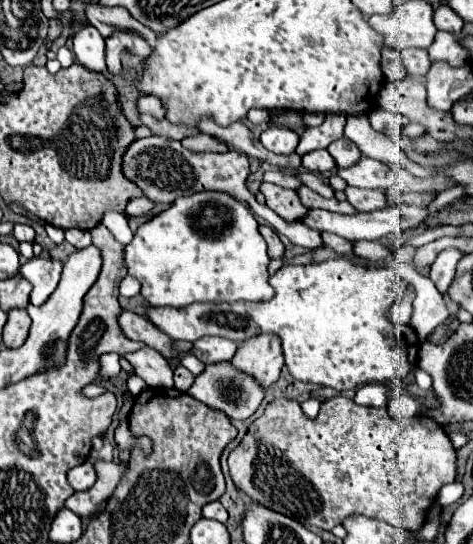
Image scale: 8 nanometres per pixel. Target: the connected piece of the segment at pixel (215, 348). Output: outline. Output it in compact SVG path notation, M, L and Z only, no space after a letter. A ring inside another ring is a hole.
M201 337L197 343L193 343L193 355L197 355L203 363L225 363L231 361L237 353L237 343L223 339L223 337Z

